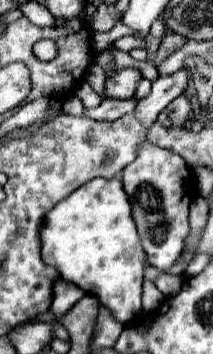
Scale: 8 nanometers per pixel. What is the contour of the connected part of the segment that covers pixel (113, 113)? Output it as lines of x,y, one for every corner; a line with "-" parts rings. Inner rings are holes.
105,98
97,108
93,110
85,110
83,116
87,118
95,118
95,120
117,120
123,114
131,112
135,108
137,100
129,98
129,100
113,100
113,98

